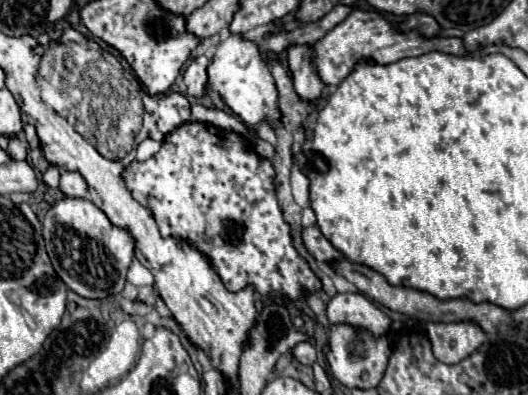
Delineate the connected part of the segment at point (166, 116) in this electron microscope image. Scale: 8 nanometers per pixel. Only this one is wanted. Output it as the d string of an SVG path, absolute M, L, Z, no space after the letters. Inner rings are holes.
M143 91L141 97L145 105L143 123L175 123L175 127L179 127L191 119L189 101L179 93L147 95Z

